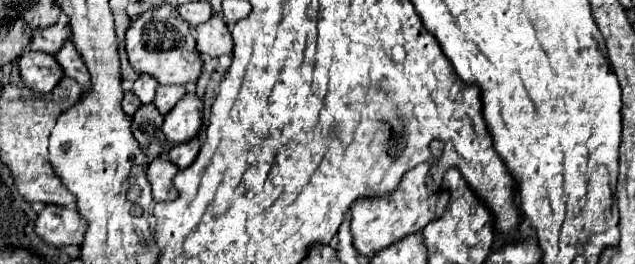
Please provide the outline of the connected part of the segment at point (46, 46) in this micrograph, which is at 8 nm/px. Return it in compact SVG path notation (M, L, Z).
M66 19L58 21L52 27L46 27L46 29L34 29L34 39L30 43L30 49L52 55L54 49L60 49L60 45L64 45L64 41L70 41L70 29L64 21Z

